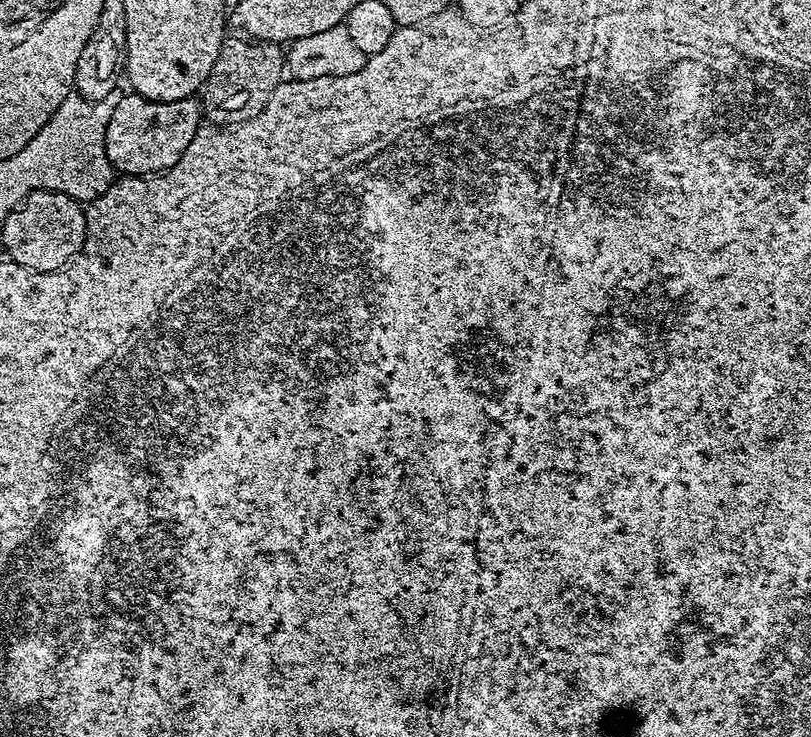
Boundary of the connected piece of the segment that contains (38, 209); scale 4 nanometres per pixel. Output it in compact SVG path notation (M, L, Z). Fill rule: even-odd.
M37 188L25 196L2 222L4 244L12 251L11 259L39 272L55 272L77 259L88 236L88 216L80 204L69 192L53 192L51 188Z

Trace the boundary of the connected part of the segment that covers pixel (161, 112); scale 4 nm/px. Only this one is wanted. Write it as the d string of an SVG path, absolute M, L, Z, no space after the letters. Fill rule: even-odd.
M129 94L120 101L115 101L112 109L112 117L108 123L108 133L105 136L105 143L108 149L108 158L117 169L126 174L143 174L145 172L164 172L190 146L190 142L196 137L197 130L202 127L202 104L199 99L189 98L186 100L148 100L144 96Z

